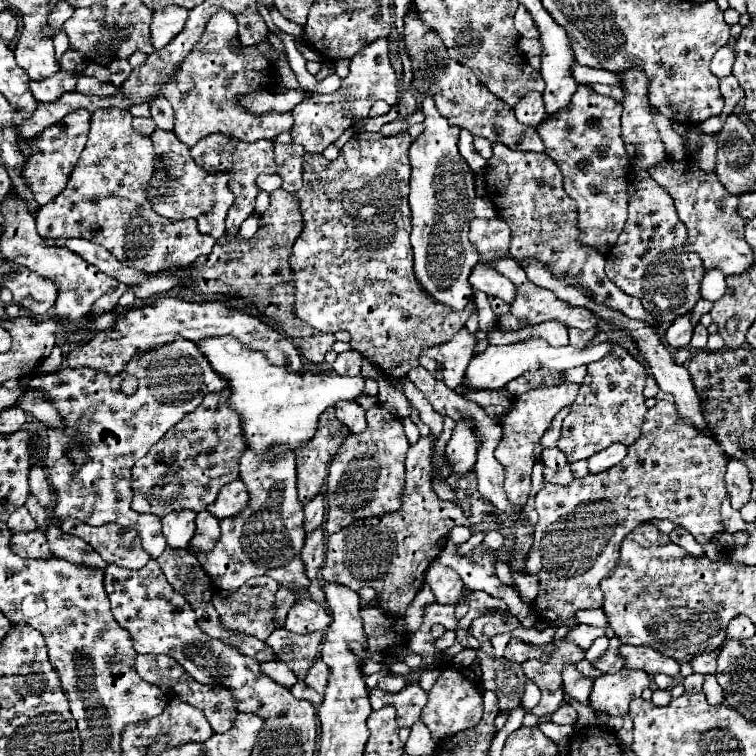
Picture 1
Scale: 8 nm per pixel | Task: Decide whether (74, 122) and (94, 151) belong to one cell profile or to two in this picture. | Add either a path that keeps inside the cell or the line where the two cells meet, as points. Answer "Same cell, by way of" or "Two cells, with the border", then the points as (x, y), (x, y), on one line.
Two cells, with the border (40, 206), (46, 205), (65, 190), (69, 177), (85, 148), (90, 129), (91, 114)

